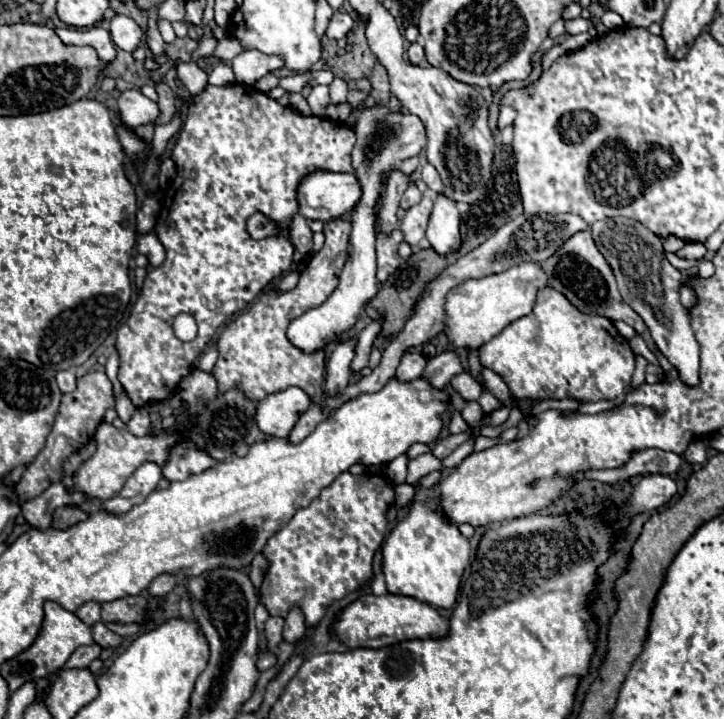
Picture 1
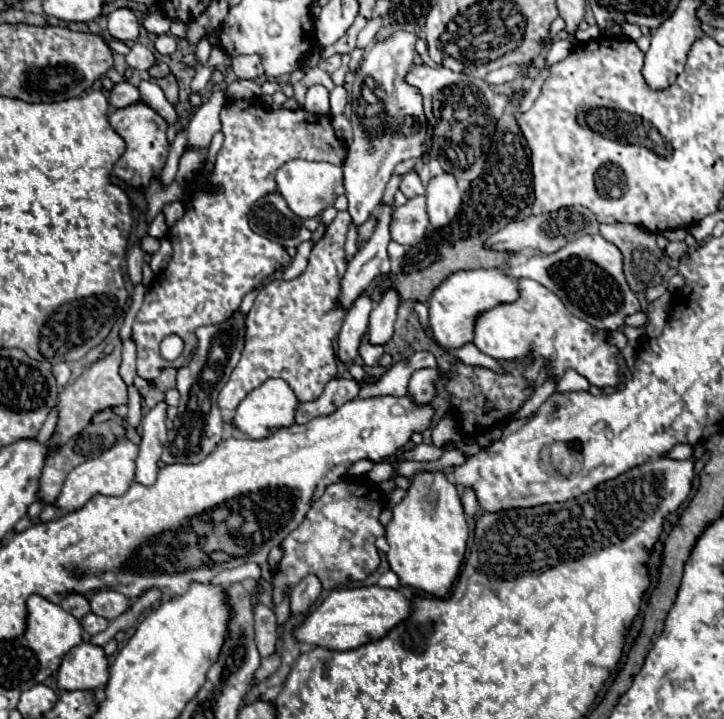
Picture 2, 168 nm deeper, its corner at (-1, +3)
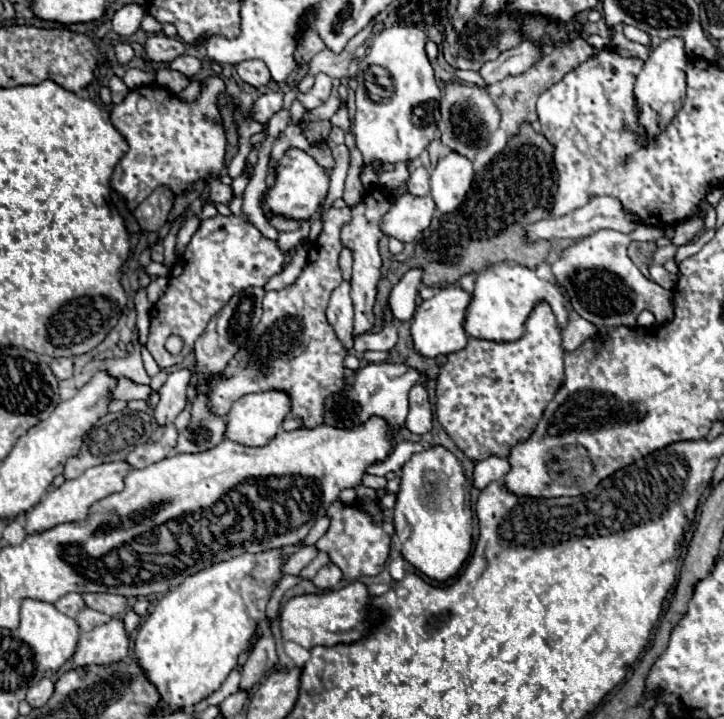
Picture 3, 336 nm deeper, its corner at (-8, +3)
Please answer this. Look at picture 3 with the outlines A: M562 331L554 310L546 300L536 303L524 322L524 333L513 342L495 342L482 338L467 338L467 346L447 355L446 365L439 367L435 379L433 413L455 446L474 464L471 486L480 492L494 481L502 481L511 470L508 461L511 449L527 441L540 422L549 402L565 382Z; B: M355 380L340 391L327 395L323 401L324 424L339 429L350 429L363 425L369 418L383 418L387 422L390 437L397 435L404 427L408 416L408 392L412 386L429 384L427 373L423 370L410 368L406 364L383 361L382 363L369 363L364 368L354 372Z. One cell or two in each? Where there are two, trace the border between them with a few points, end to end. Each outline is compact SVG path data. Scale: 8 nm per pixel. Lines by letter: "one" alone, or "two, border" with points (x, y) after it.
A: two, border (507, 459), (498, 455), (490, 455), (474, 465)
B: one

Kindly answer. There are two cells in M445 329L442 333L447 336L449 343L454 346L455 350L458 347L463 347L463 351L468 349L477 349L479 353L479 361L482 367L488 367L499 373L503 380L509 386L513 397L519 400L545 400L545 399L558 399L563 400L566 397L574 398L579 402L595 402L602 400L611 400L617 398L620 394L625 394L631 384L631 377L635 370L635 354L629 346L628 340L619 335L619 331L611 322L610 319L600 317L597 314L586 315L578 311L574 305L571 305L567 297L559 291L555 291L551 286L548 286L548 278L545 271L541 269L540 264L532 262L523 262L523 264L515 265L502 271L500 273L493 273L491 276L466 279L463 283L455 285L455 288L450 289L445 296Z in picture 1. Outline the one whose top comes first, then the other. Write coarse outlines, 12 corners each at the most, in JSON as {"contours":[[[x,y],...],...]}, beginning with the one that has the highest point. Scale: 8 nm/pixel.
{"contours":[[[523,262],[466,279],[445,296],[442,333],[479,349],[529,315],[548,286]],[[545,286],[477,353],[516,399],[615,399],[636,357]]]}

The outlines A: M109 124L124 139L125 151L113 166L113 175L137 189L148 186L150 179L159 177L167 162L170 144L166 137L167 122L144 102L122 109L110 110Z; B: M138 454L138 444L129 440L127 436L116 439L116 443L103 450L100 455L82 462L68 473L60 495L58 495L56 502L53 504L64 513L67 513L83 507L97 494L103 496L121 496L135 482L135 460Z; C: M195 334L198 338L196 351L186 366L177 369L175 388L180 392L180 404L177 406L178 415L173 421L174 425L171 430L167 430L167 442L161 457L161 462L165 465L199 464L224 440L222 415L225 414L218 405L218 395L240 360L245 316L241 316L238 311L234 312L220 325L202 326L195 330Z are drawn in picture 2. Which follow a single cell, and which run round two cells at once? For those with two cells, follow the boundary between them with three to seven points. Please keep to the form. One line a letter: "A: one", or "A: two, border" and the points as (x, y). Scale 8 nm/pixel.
A: one
B: one
C: one

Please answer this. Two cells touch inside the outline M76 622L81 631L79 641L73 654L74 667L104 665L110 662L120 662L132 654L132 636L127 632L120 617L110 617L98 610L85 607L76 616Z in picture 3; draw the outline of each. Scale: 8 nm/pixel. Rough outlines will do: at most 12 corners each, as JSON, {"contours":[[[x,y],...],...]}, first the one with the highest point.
{"contours":[[[85,607],[76,616],[81,632],[88,632],[110,619]],[[120,617],[81,632],[74,667],[120,662],[132,636]]]}

